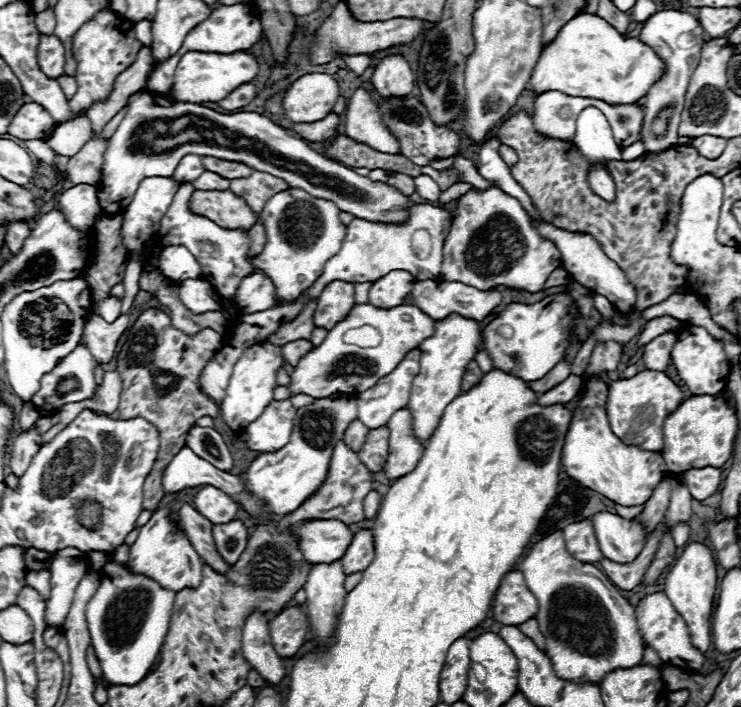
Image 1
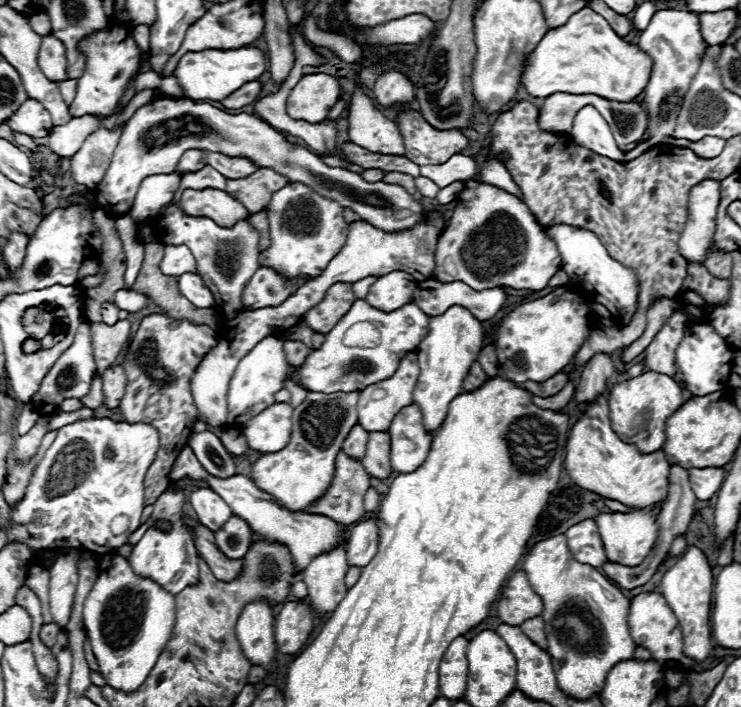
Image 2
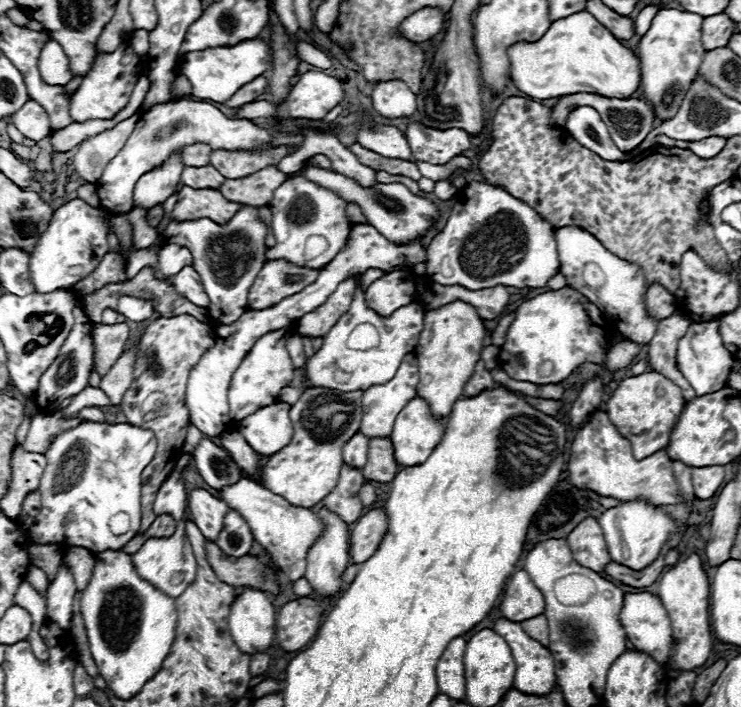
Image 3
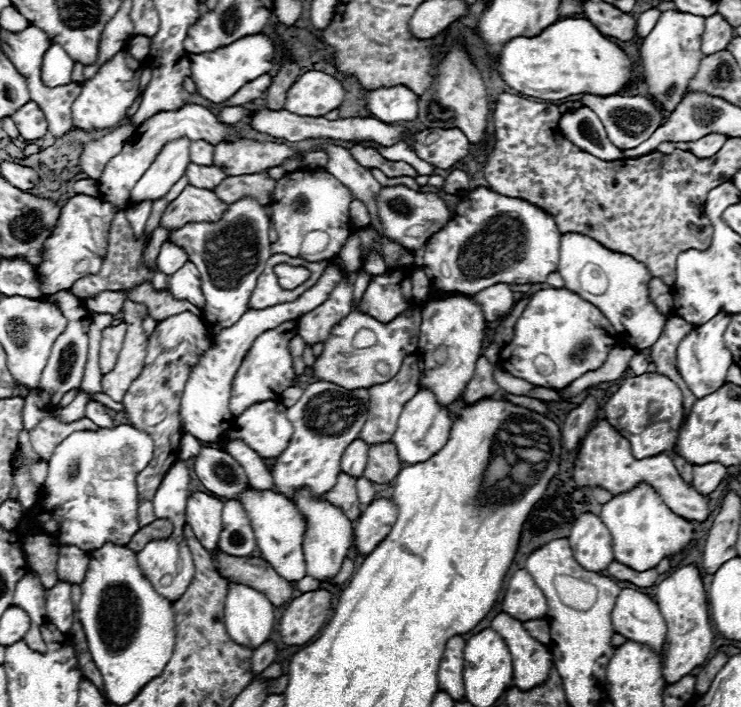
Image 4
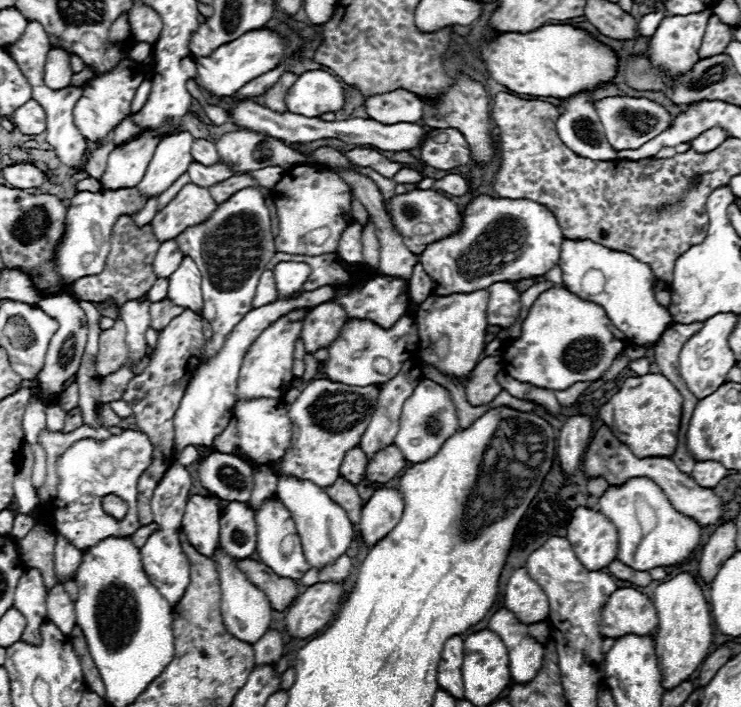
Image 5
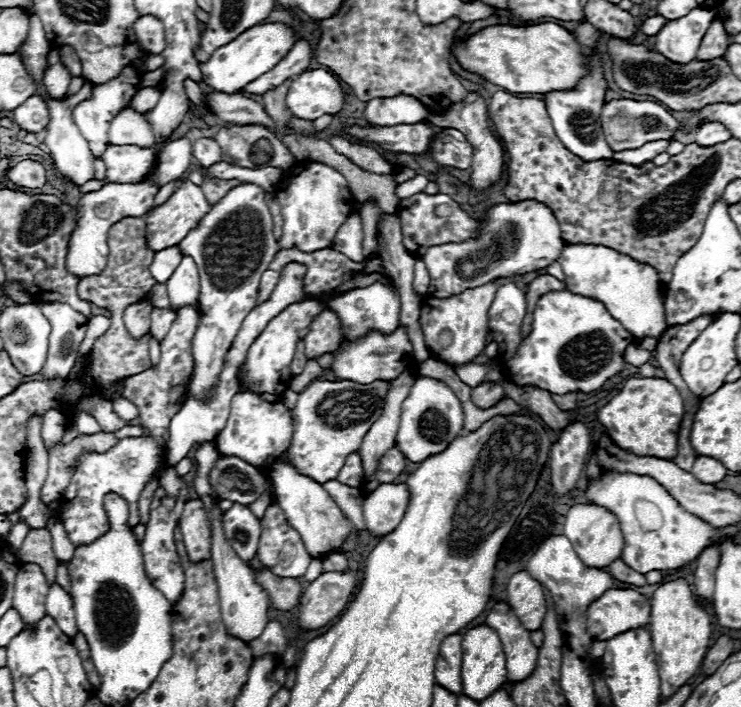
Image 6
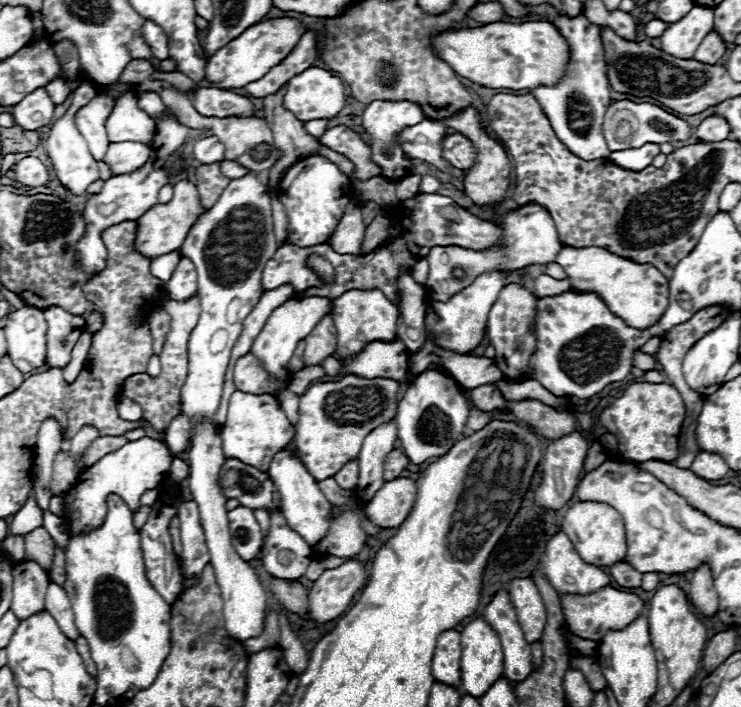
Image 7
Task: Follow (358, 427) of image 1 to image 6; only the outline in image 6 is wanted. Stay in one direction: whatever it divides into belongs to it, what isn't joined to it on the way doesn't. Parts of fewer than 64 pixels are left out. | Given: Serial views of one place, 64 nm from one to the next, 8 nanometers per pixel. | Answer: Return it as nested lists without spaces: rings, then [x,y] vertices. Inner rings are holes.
[[[352,452],[346,458],[346,462],[344,462],[342,470],[338,472],[336,480],[346,484],[346,486],[352,486],[352,488],[360,488],[362,486],[362,482],[364,482],[364,468],[362,468],[362,458],[360,458],[358,452]]]

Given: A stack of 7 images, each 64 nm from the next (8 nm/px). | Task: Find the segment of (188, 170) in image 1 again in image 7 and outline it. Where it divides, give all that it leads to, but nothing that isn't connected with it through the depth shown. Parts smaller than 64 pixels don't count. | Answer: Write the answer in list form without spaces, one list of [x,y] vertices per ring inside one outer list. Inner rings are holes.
[[[216,136],[200,138],[194,142],[194,158],[200,164],[214,164],[224,160],[224,144]]]

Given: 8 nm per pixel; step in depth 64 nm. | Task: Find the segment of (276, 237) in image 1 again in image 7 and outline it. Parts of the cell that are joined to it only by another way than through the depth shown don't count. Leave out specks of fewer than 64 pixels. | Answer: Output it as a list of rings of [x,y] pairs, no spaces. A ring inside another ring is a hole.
[[[308,156],[290,166],[278,184],[278,200],[286,208],[288,236],[284,242],[300,248],[326,244],[334,234],[344,210],[352,198],[352,186],[336,164],[322,156]]]

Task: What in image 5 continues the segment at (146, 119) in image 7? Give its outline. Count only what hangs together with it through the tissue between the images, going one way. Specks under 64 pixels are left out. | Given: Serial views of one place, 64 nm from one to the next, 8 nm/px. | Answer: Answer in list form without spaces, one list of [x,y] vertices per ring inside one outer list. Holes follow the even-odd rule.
[[[128,116],[126,120],[122,120],[122,122],[114,128],[114,142],[118,142],[118,144],[130,142],[130,140],[134,140],[136,136],[140,136],[142,132],[144,132],[144,128],[134,126],[132,120],[130,120],[130,116]]]

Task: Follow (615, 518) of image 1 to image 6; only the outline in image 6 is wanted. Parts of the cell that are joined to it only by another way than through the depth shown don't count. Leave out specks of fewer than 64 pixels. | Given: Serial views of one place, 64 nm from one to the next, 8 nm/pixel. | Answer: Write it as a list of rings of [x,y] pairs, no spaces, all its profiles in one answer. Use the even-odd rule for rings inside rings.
[[[602,474],[602,480],[588,486],[588,498],[610,510],[622,530],[624,548],[620,558],[636,572],[674,570],[690,564],[700,552],[718,542],[722,536],[714,526],[706,524],[694,514],[688,514],[654,478],[638,474]]]

